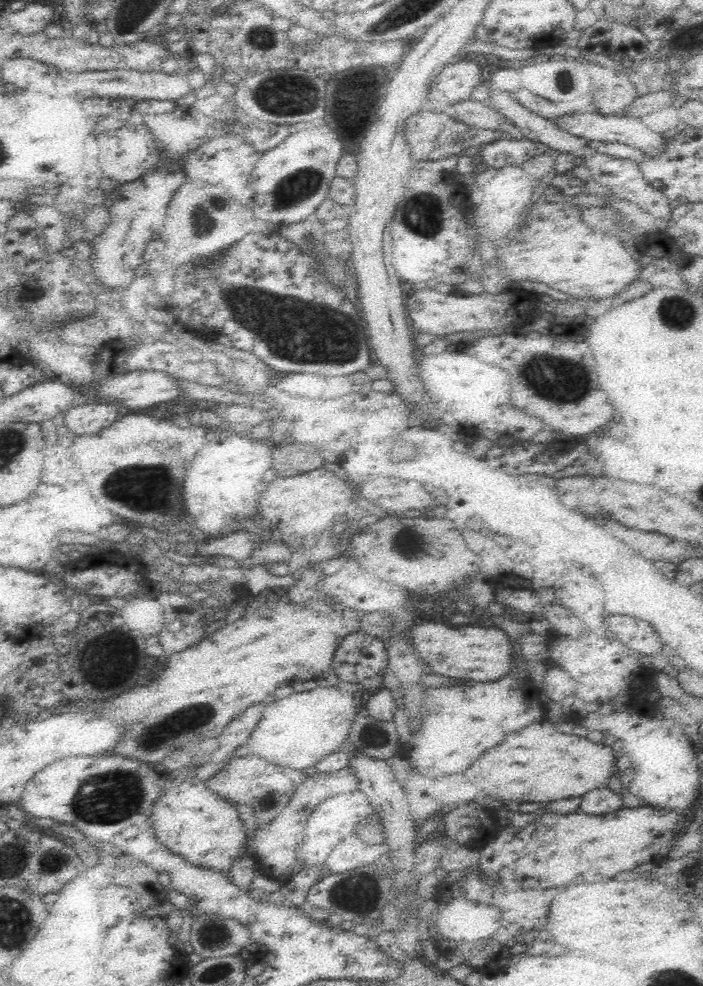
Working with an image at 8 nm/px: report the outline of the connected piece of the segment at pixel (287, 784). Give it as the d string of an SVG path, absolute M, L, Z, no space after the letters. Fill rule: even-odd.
M244 753L236 755L228 762L228 766L224 766L214 778L206 780L206 786L210 790L214 790L216 794L220 794L222 798L230 800L230 802L248 802L248 806L252 806L254 812L262 812L266 816L272 816L272 818L256 820L258 824L266 824L266 822L274 820L288 806L288 802L292 800L292 796L296 792L296 786L302 784L302 782L304 782L302 772L296 772L296 770L290 770L290 768L280 768L280 766L270 764L262 758L256 758L252 754ZM258 802L266 802L266 804L258 804Z

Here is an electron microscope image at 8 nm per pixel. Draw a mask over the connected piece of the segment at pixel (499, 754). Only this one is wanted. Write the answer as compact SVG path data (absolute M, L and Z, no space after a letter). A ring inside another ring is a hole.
M530 724L510 732L498 746L486 750L466 769L465 776L490 796L518 802L554 802L602 788L616 770L614 752L610 746L594 744L572 734L552 736L550 724Z

